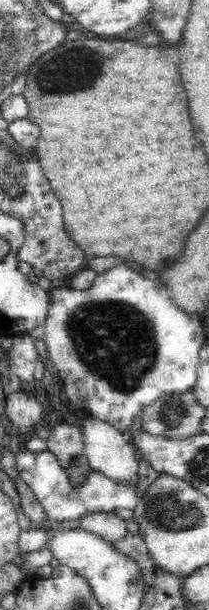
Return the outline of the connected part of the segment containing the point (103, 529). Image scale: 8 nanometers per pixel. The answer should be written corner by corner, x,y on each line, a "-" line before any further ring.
109,511
89,513
79,519
80,527
89,533
98,535
105,541
119,541
127,535
127,523
117,514

